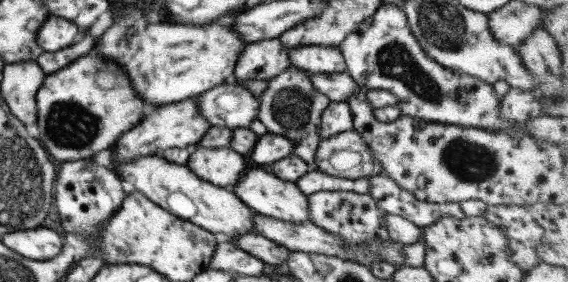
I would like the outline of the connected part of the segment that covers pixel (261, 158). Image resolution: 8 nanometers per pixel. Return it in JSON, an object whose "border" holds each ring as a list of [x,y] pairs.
{"border":[[[266,134],[259,136],[258,143],[250,151],[250,157],[259,165],[267,166],[286,156],[292,156],[296,144],[284,136]]]}

